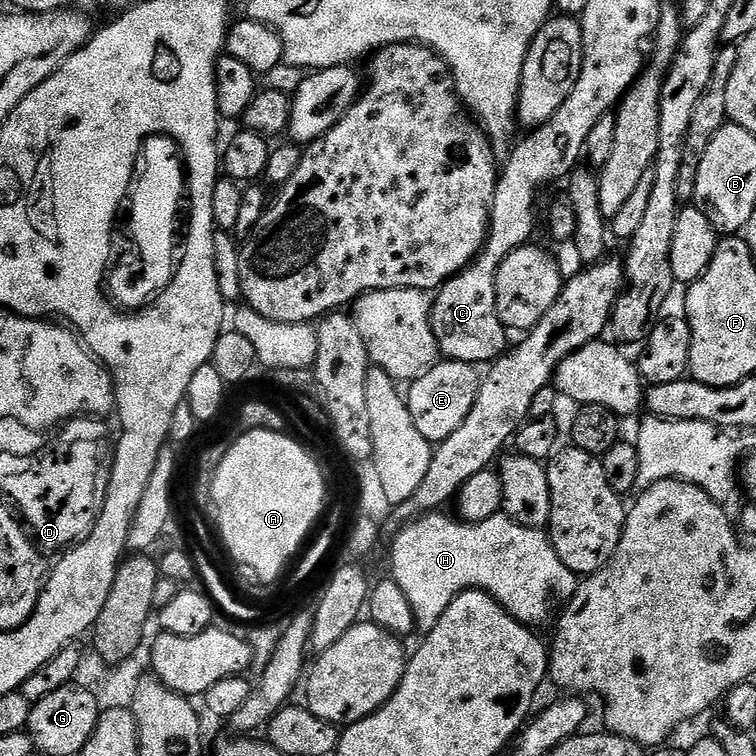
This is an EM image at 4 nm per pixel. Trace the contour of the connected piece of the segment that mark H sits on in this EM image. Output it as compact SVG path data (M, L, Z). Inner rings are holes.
M429 514L404 525L395 533L392 544L391 579L402 586L402 594L411 602L416 615L416 628L421 633L434 630L438 618L458 598L458 594L469 590L487 592L503 606L518 622L529 626L540 626L548 620L552 612L552 599L555 596L570 598L576 592L578 577L566 566L562 566L562 558L554 550L552 540L547 531L538 528L527 528L501 514L486 522L465 524L459 518L451 520L444 514Z

